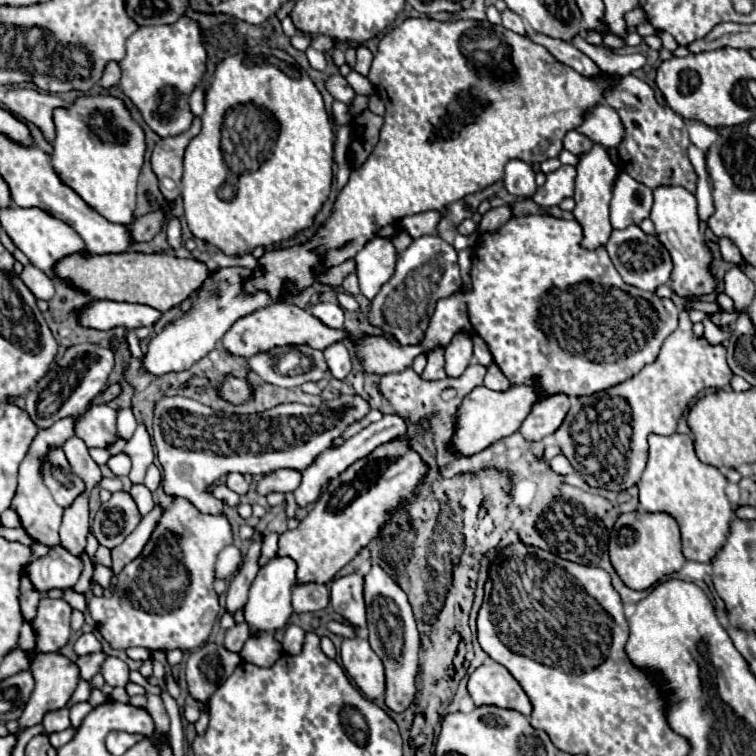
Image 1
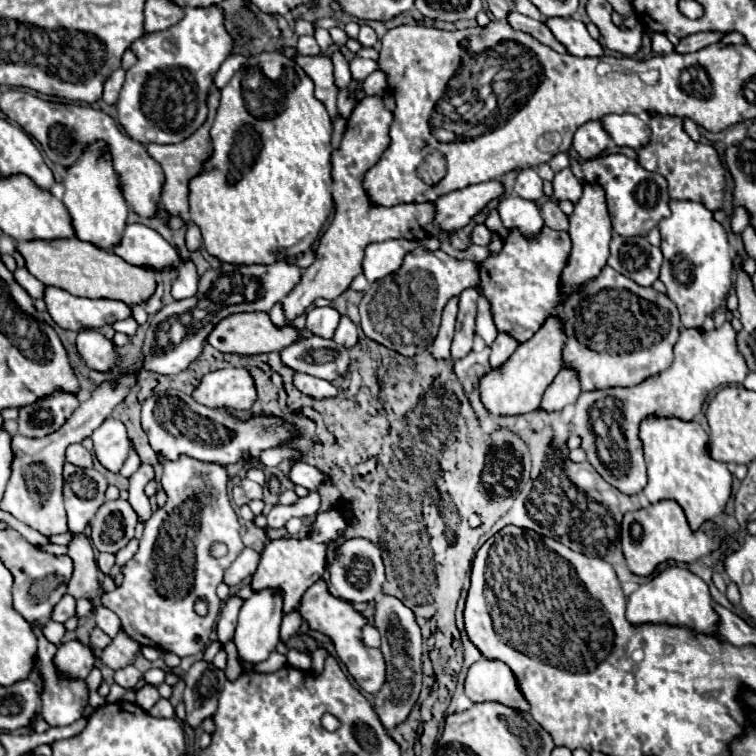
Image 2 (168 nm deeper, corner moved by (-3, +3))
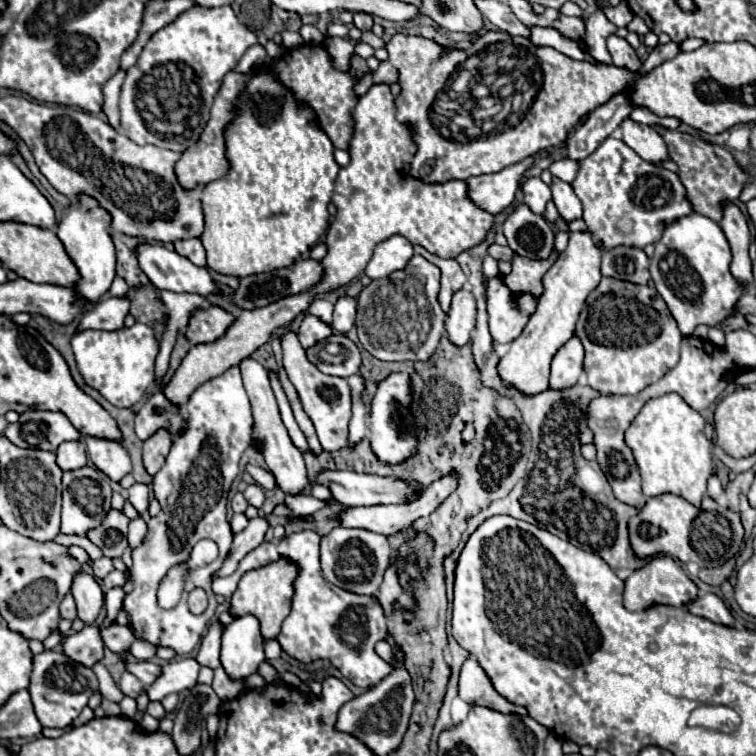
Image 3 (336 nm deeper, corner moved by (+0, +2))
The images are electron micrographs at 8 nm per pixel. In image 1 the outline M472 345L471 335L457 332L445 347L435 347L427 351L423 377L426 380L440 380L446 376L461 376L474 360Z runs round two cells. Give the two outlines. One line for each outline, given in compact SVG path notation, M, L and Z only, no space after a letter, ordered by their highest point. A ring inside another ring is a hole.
M457 332L452 341L445 346L445 371L447 376L461 376L473 360L471 335Z
M435 347L427 351L427 363L423 370L423 377L426 380L440 380L446 378L445 371L445 347Z

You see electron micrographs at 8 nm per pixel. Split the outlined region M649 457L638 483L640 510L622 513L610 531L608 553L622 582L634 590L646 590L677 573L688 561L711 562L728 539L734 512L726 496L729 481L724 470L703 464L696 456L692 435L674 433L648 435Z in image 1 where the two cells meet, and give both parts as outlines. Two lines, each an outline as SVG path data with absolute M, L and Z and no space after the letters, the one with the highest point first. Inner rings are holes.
M648 435L649 457L638 483L640 510L666 512L678 523L681 545L688 561L711 562L728 539L734 512L726 496L729 481L724 470L703 464L696 456L692 435Z
M638 510L622 513L610 531L609 558L622 582L634 590L646 590L677 573L687 562L681 545L678 523L666 512Z

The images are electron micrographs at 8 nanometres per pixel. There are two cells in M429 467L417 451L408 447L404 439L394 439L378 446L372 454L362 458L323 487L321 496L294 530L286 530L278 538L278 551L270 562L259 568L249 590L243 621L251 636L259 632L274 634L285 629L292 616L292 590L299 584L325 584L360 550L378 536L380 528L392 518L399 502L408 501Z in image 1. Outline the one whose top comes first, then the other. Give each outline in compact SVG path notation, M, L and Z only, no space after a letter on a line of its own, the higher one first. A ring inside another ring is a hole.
M394 439L378 446L372 454L362 458L323 487L321 496L294 530L286 530L278 538L277 556L292 558L296 570L296 585L325 584L360 550L378 536L380 528L392 518L399 502L408 501L429 467L417 451L408 447L404 439Z
M274 555L266 566L259 568L243 606L243 621L248 625L251 636L256 636L259 632L274 634L287 627L293 613L291 599L292 590L296 585L296 570L297 566L292 558L277 555Z

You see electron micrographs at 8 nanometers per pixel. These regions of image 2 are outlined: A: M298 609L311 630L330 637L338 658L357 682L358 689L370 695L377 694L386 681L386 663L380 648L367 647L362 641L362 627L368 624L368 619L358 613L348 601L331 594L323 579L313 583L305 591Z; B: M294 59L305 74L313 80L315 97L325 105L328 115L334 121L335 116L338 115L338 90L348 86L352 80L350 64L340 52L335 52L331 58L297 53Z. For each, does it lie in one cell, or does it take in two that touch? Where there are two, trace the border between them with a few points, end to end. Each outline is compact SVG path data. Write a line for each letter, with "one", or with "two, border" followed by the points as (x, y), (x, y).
A: one
B: two, border (331, 58), (333, 63), (333, 82), (338, 89)

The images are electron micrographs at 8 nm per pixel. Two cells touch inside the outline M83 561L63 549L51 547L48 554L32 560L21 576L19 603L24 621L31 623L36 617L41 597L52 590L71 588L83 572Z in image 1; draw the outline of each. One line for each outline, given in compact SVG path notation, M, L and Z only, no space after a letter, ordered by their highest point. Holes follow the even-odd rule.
M62 545L51 547L48 554L32 560L23 575L41 596L52 590L71 588L83 572L83 561L63 549Z
M25 575L21 576L20 592L19 603L22 617L24 617L24 621L31 623L36 617L38 604L42 596L34 590Z

